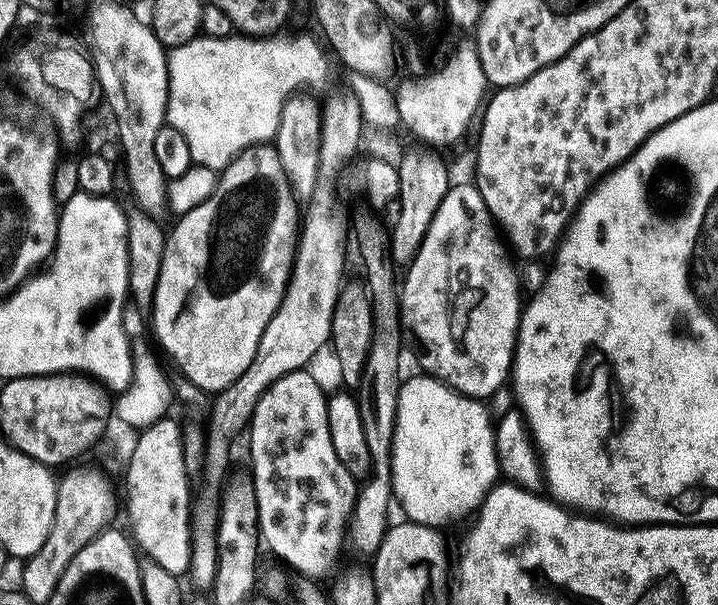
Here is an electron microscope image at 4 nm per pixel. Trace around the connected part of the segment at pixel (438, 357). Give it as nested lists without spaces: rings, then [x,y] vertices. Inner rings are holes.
[[[470,183],[449,187],[416,256],[407,265],[408,277],[405,280],[403,278],[399,289],[403,327],[420,347],[420,364],[424,367],[421,369],[427,375],[444,381],[462,396],[488,398],[484,396],[494,395],[503,386],[504,379],[507,376],[509,379],[522,311],[521,282],[517,265],[512,265],[511,259],[513,257],[488,213],[482,194],[476,189],[475,183]]]

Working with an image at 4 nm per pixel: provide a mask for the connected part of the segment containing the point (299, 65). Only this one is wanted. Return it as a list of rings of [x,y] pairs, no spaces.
[[[243,34],[205,36],[186,42],[168,52],[168,115],[167,123],[186,138],[193,165],[223,170],[255,144],[275,141],[282,110],[299,88],[320,84],[328,76],[328,60],[321,41],[312,36],[272,34],[267,38],[249,38]]]

